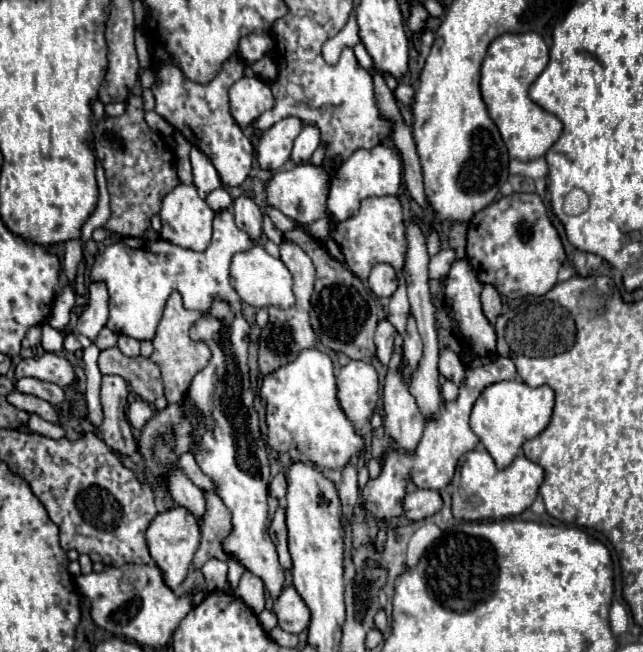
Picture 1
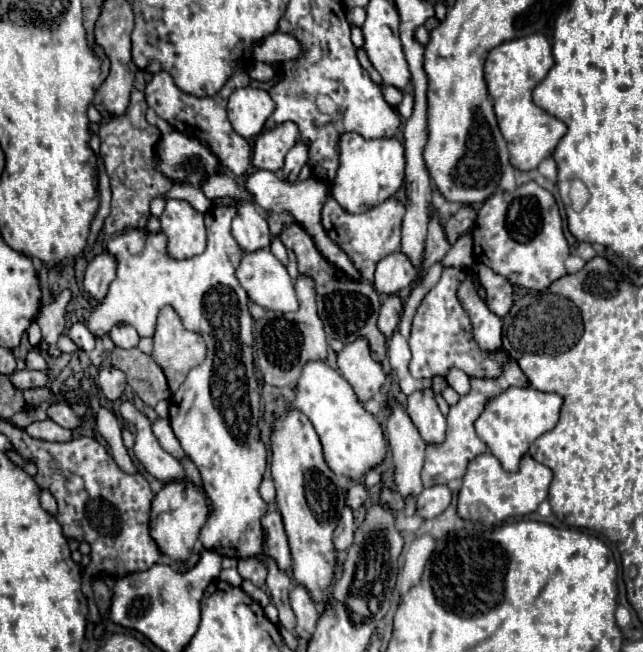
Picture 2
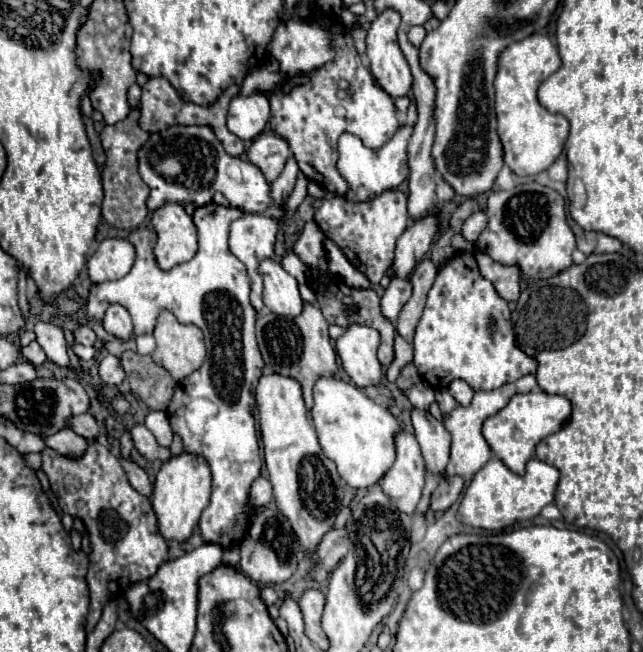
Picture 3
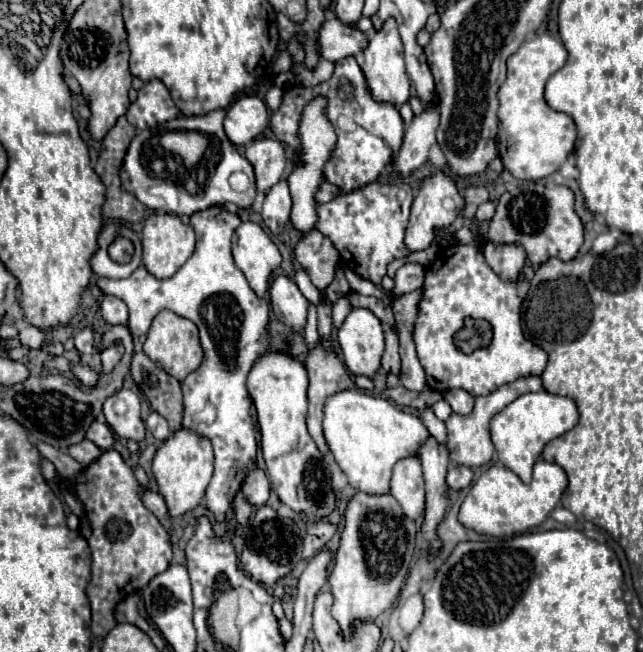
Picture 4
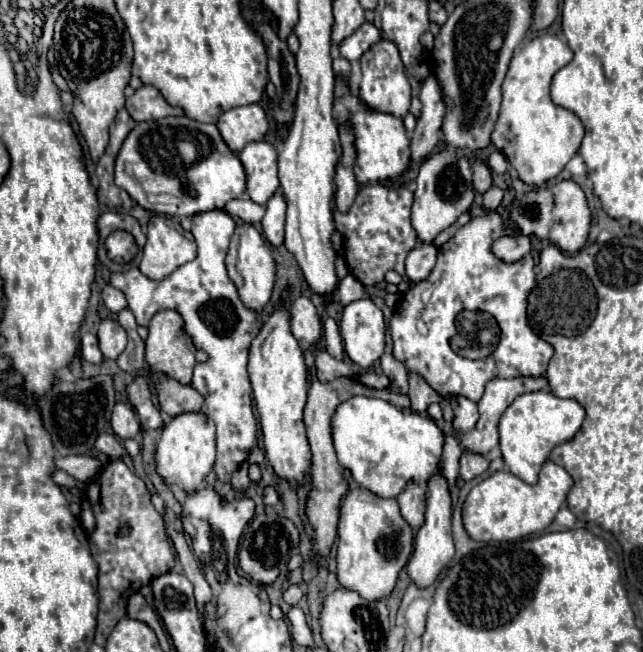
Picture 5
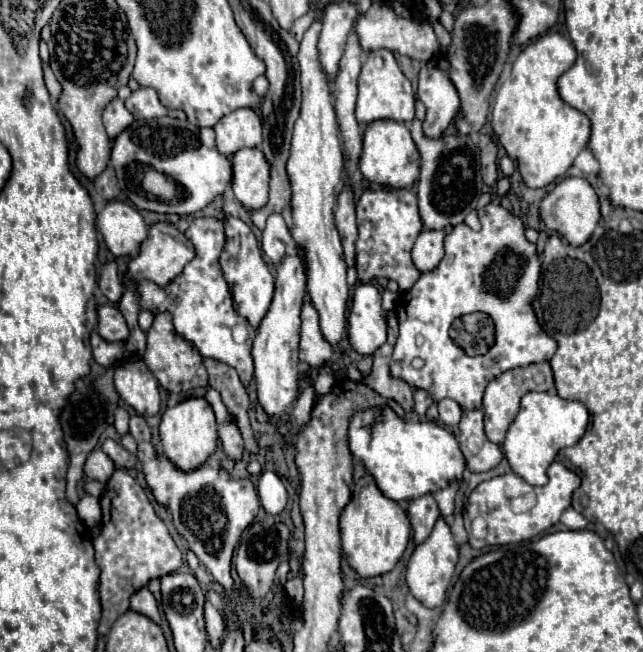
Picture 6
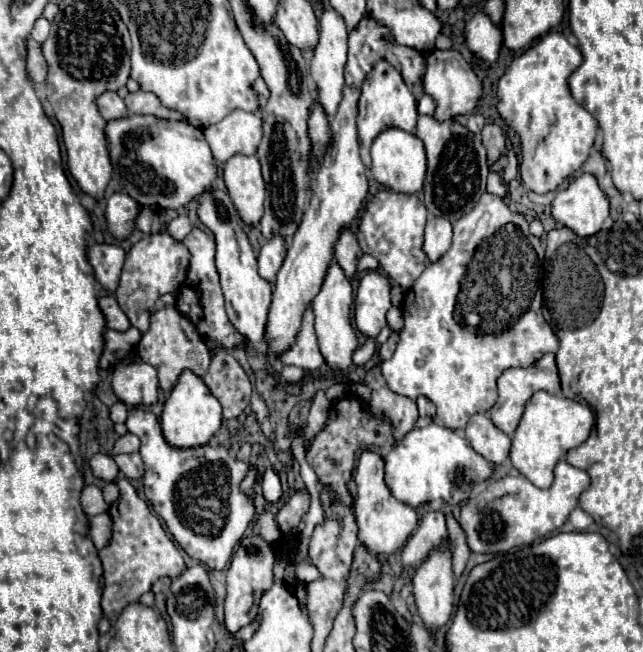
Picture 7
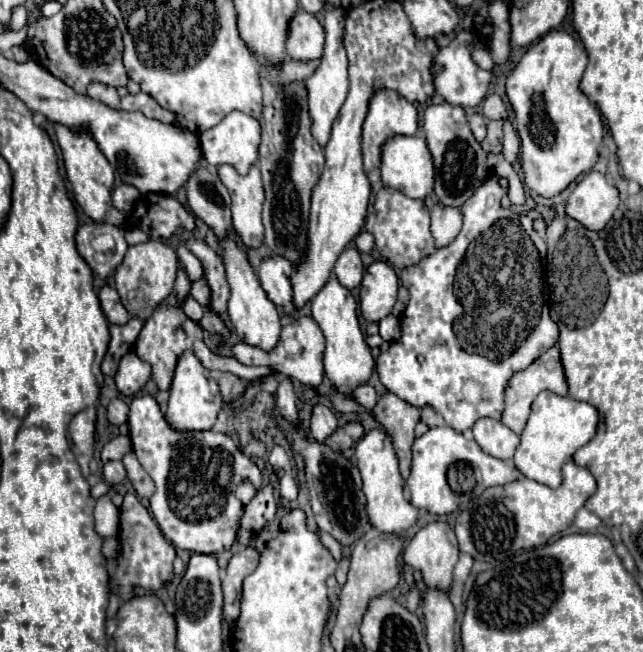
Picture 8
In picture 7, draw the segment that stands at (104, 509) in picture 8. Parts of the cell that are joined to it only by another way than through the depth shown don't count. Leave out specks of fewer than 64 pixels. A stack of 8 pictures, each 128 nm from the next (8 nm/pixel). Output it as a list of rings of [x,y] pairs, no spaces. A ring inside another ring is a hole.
[[[108,512],[90,518],[90,536],[92,536],[92,542],[98,550],[108,544],[110,536],[112,536],[112,522],[110,522]]]

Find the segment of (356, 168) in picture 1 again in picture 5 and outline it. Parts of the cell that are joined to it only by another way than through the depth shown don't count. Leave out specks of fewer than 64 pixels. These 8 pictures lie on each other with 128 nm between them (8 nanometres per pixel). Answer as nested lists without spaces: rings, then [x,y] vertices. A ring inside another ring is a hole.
[[[430,74],[424,80],[420,102],[422,102],[422,114],[416,122],[416,128],[410,140],[410,152],[412,152],[410,160],[412,162],[426,160],[440,140],[440,126],[442,126],[446,106],[442,100],[442,90],[440,90],[436,74]]]

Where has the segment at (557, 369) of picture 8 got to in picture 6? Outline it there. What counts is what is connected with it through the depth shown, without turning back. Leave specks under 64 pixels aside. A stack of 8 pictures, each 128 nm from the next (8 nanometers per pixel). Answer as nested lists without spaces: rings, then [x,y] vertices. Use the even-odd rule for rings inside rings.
[[[548,362],[542,364],[530,364],[526,368],[514,368],[504,372],[502,376],[494,378],[484,392],[484,432],[488,436],[490,442],[494,444],[502,444],[506,430],[510,426],[510,422],[514,420],[514,416],[518,414],[518,406],[520,406],[520,398],[528,392],[552,392],[554,390],[554,376],[552,376],[552,368]]]

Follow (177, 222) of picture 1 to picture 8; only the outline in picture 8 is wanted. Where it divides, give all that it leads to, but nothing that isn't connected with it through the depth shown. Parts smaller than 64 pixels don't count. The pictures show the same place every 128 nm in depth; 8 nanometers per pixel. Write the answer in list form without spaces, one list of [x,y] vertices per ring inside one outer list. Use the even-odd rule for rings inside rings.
[[[148,240],[136,246],[130,246],[126,252],[124,262],[116,268],[116,290],[120,294],[120,302],[130,312],[130,316],[148,320],[154,312],[154,308],[172,292],[174,280],[178,272],[178,256],[174,248],[170,248],[162,240]]]

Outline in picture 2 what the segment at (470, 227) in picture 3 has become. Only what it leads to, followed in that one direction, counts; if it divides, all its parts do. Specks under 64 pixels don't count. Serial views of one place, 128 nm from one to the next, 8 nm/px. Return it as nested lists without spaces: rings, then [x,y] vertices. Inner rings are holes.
[[[464,234],[458,238],[456,244],[452,244],[452,250],[446,252],[446,256],[440,262],[444,268],[468,268],[474,264],[472,260],[472,236]]]

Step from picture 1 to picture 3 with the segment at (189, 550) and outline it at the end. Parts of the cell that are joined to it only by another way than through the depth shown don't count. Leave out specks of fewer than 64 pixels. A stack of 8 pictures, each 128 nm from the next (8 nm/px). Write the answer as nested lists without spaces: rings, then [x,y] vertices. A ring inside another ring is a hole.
[[[184,452],[180,456],[172,456],[168,462],[162,464],[154,484],[152,508],[158,518],[158,532],[164,536],[164,540],[186,542],[192,536],[192,532],[198,526],[202,510],[208,506],[210,482],[210,468],[200,456]]]

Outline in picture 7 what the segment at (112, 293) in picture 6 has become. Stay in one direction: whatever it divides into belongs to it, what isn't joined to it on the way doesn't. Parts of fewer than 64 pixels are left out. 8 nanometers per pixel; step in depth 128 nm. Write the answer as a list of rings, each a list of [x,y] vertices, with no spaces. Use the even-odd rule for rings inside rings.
[[[96,244],[88,248],[88,258],[94,268],[96,280],[102,284],[104,290],[116,292],[118,280],[120,280],[120,270],[124,264],[124,250],[116,244]]]

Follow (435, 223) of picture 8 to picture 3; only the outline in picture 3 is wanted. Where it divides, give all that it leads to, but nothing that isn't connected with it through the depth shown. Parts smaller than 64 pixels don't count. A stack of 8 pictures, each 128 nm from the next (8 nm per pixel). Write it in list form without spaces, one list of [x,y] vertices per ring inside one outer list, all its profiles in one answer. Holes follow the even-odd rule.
[[[394,278],[390,282],[390,286],[386,288],[384,296],[382,296],[382,304],[380,310],[384,312],[384,316],[392,322],[398,320],[400,310],[404,308],[404,304],[408,302],[408,298],[412,296],[412,284],[408,278]]]

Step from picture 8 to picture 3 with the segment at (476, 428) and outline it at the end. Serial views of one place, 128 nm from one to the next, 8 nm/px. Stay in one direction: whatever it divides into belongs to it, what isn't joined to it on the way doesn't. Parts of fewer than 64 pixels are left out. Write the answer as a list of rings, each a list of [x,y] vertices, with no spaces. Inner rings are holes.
[[[452,380],[452,384],[448,386],[448,390],[456,398],[456,402],[462,404],[462,406],[468,406],[470,400],[472,400],[472,396],[474,396],[474,390],[464,380]],[[460,476],[444,478],[430,496],[430,510],[434,510],[434,512],[448,510],[458,500],[462,488],[464,488],[464,480]]]

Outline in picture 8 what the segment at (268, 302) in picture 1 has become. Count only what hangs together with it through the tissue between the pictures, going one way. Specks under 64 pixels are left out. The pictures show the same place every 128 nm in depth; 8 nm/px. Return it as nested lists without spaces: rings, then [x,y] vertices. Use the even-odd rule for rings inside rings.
[[[300,316],[298,320],[292,320],[290,324],[286,324],[280,332],[280,340],[276,344],[276,348],[272,348],[270,352],[264,352],[262,348],[250,346],[250,344],[236,344],[232,348],[232,354],[238,362],[246,364],[246,366],[272,366],[278,372],[296,378],[298,382],[302,382],[308,388],[318,388],[322,378],[324,378],[324,334],[318,328],[318,324],[310,318],[310,316]]]

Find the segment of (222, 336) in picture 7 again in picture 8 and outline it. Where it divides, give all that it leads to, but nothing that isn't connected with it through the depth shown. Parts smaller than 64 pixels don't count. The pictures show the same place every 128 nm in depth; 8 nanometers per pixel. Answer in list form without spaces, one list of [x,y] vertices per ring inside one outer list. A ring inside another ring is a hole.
[[[190,238],[186,242],[186,248],[202,262],[204,280],[210,288],[210,310],[214,314],[226,312],[230,288],[228,288],[228,282],[224,276],[224,264],[222,264],[220,256],[204,240],[198,240],[198,238]]]

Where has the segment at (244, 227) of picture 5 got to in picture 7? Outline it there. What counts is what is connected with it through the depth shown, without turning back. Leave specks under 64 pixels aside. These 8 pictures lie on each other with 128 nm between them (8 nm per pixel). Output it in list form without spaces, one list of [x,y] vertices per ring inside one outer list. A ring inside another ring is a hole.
[[[218,188],[202,194],[202,204],[198,208],[198,218],[212,230],[216,238],[216,268],[220,274],[220,284],[226,298],[226,312],[234,328],[244,334],[250,342],[262,342],[266,330],[268,308],[272,300],[272,284],[258,274],[256,254],[242,230],[240,216],[230,200],[230,196]]]

